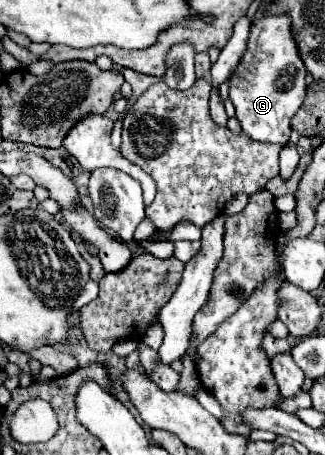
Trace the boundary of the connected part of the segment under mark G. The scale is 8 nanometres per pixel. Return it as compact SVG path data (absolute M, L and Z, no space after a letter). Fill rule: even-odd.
M259 17L251 25L247 51L239 67L229 77L229 97L235 105L243 131L265 143L285 145L289 141L289 121L305 99L305 65L289 33L289 17Z

